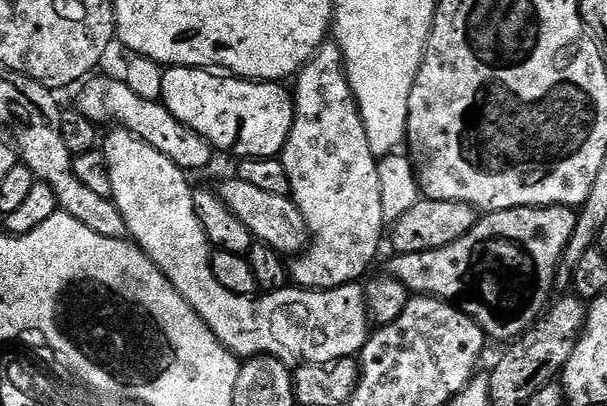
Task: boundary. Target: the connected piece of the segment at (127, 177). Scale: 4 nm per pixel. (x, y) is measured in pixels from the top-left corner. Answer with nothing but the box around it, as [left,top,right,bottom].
[102,127,370,367]

